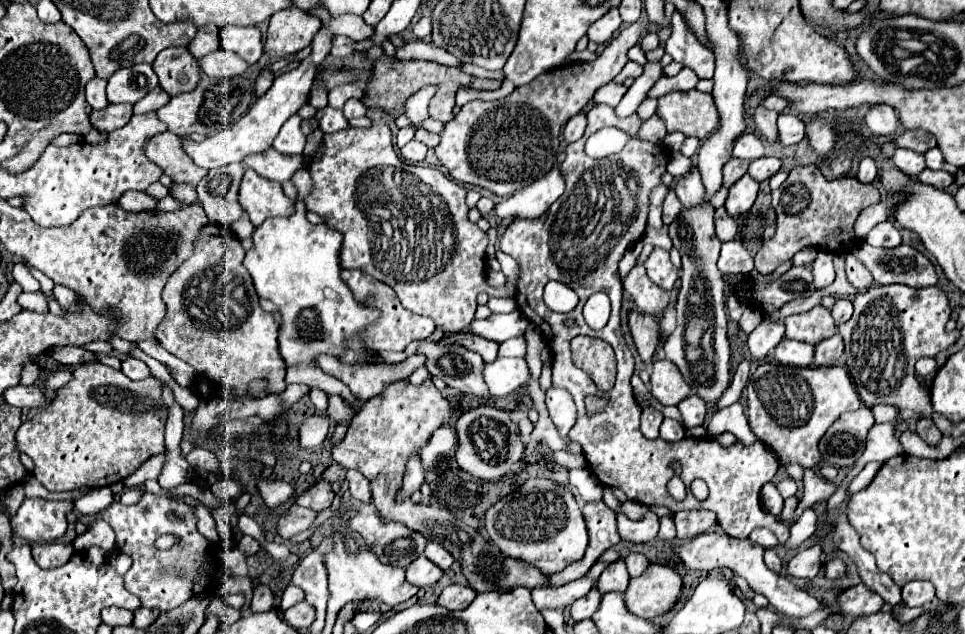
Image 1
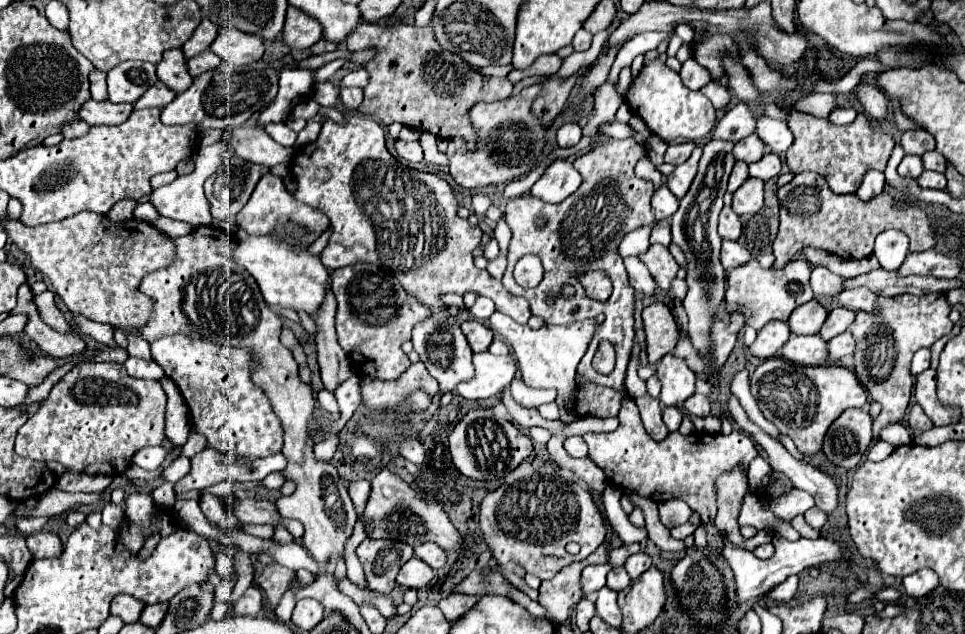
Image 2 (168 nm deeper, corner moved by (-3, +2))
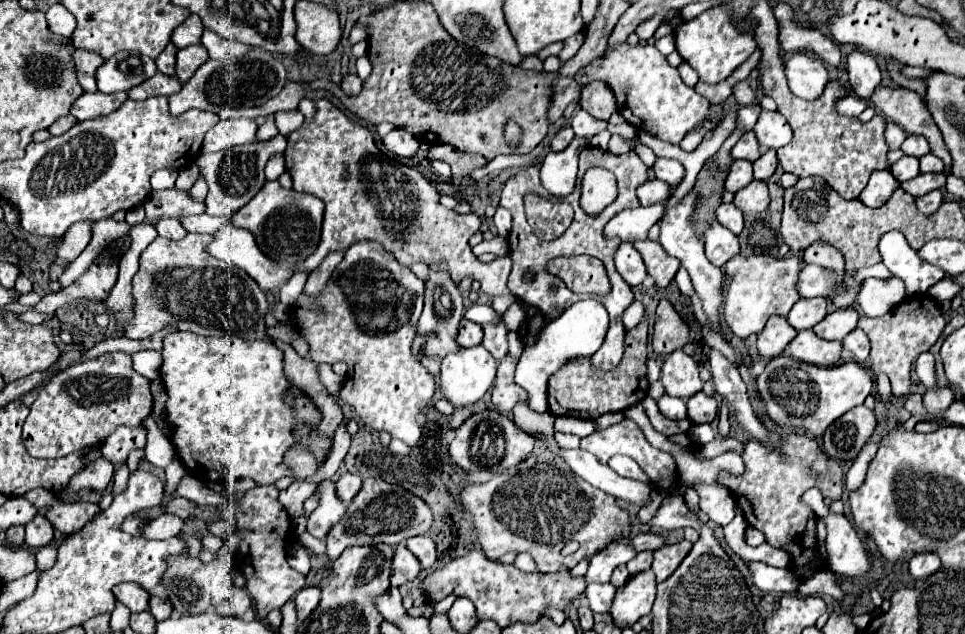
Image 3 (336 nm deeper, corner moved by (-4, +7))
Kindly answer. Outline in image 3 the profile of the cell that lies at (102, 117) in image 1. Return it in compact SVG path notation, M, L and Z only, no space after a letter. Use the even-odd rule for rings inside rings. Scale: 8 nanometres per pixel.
M84 92L80 98L76 98L76 102L72 104L70 114L76 120L90 120L90 118L98 118L98 116L106 116L110 112L114 112L124 100L126 100L126 92L116 92L116 94L104 94L104 92Z

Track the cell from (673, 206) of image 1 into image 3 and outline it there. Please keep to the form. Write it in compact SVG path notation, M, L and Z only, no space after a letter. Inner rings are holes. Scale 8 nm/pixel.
M650 178L644 182L644 186L636 188L636 196L640 200L640 206L652 206L656 202L662 202L668 196L670 186L666 182L660 182L658 178Z

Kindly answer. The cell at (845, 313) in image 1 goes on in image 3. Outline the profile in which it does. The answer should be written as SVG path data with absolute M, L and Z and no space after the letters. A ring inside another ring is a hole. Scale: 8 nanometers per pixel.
M844 308L828 314L822 322L818 322L812 330L816 336L824 340L842 340L850 330L856 328L858 324L858 312L854 308Z

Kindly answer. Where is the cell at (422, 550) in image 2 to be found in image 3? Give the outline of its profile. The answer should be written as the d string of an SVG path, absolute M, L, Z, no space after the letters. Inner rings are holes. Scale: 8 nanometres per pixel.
M412 536L406 540L406 548L420 560L422 568L432 568L436 564L436 544L430 536Z

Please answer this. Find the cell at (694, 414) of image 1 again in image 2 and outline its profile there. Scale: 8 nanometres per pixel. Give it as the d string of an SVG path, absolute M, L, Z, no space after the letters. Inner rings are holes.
M691 395L685 403L683 403L683 409L689 413L689 415L695 415L695 417L707 417L709 415L709 399L705 395Z

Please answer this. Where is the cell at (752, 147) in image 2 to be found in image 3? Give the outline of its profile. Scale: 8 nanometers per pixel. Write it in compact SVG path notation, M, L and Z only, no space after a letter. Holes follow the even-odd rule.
M746 132L738 140L738 144L732 148L732 158L742 158L742 160L748 160L748 162L754 162L754 160L760 158L760 148L758 148L754 132Z

